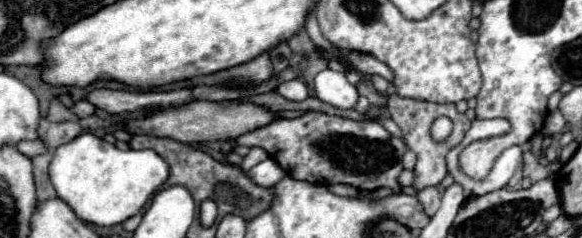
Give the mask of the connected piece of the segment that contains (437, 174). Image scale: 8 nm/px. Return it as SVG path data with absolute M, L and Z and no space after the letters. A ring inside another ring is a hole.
M397 94L389 96L387 102L387 112L389 116L395 120L395 124L403 130L405 136L405 144L417 154L417 164L415 164L415 180L413 180L413 188L419 192L427 186L437 186L445 174L447 174L447 166L445 166L445 154L457 146L463 136L467 134L471 120L465 114L459 114L455 110L455 104L435 104L435 102L423 102L423 100L413 100L413 98L401 98ZM439 116L447 116L453 122L453 132L449 138L445 138L445 142L435 142L431 138L431 124L435 118Z

